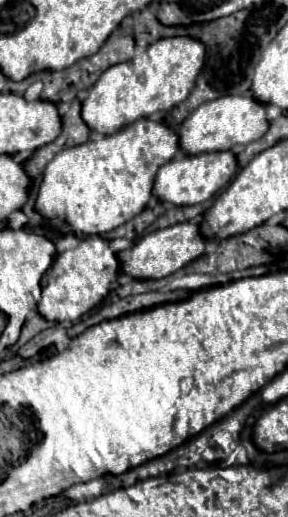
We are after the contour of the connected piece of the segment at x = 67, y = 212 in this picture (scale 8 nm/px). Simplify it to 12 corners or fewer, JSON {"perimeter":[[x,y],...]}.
{"perimeter":[[140,119],[46,165],[36,207],[56,239],[144,211],[178,133]]}

